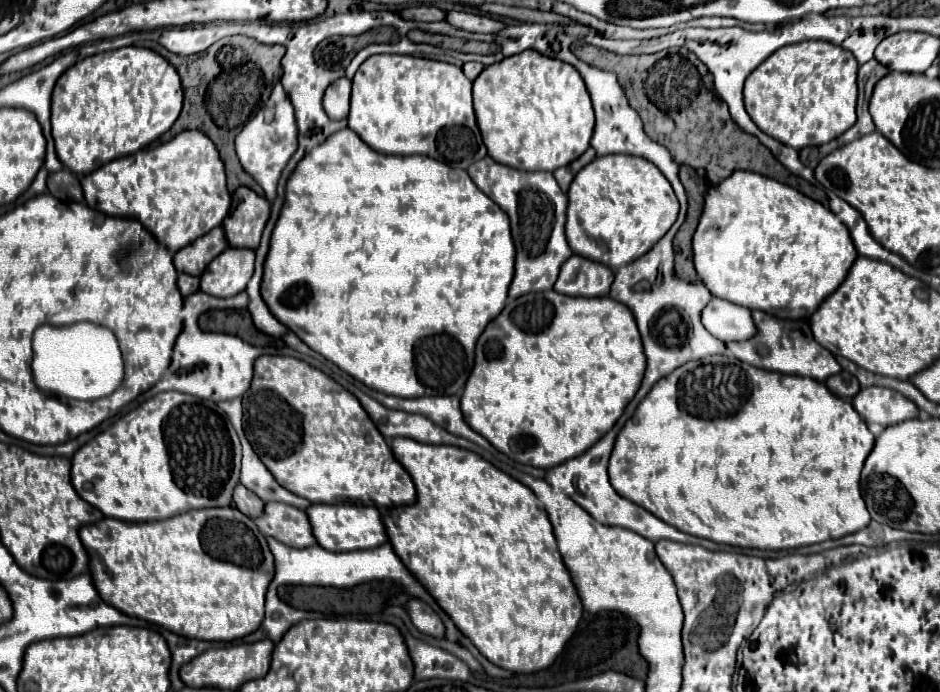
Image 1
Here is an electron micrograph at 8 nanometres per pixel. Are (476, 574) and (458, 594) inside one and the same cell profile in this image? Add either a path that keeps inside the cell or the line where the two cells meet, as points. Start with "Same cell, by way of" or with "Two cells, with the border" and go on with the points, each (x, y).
Same cell, by way of (458, 591)

